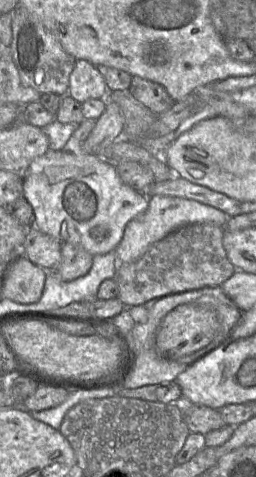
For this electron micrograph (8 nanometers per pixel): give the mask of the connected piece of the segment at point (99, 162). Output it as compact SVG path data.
M49 149L22 177L24 197L34 212L34 226L62 244L80 245L93 256L115 251L128 222L149 205L147 195L126 185L115 165L96 154Z

